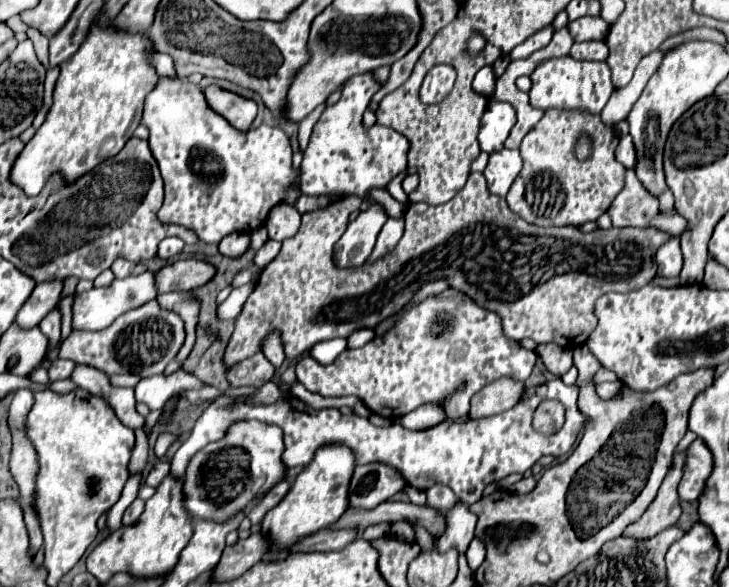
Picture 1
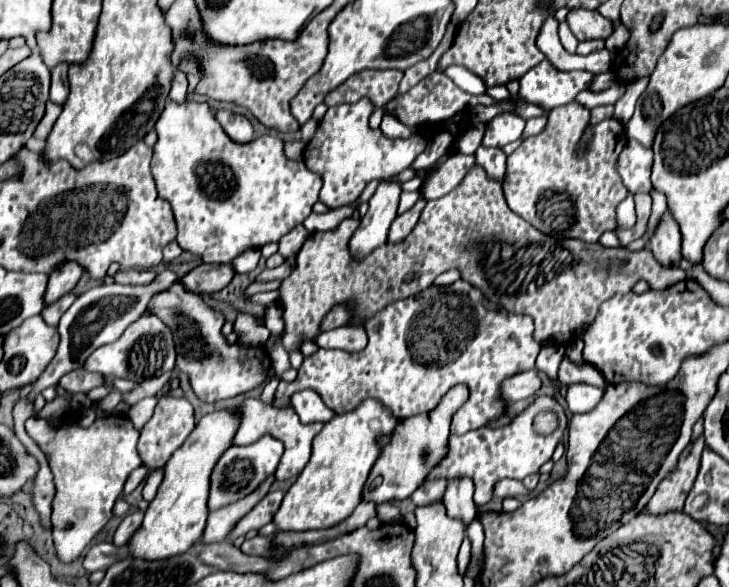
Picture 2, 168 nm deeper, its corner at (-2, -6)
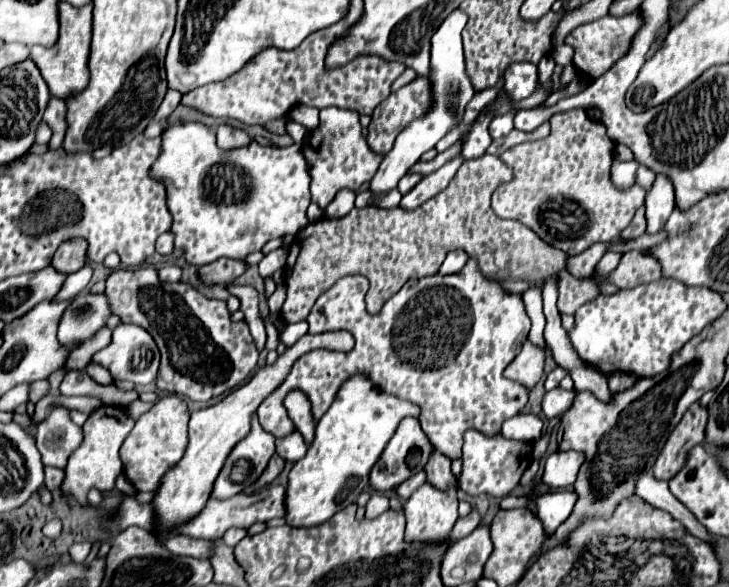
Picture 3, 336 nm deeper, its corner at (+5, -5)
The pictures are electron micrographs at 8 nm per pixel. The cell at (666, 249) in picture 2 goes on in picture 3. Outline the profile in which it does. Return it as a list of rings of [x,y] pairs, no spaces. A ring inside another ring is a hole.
[[[657,176],[653,188],[647,192],[645,208],[647,208],[647,234],[661,232],[675,208],[673,186],[665,176]]]

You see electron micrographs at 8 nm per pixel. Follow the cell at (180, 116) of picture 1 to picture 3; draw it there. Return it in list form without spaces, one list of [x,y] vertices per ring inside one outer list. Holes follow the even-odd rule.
[[[203,122],[169,124],[161,134],[161,154],[151,168],[151,178],[159,180],[167,190],[167,206],[173,216],[171,232],[175,234],[175,248],[183,250],[185,260],[195,266],[211,264],[223,256],[243,260],[247,254],[261,250],[271,238],[297,234],[309,224],[305,212],[311,204],[311,176],[299,144],[287,148],[265,148],[251,140],[249,146],[221,150],[215,144],[215,134]]]

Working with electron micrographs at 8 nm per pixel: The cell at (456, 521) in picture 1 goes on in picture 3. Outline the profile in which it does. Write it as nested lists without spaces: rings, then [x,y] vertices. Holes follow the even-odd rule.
[[[439,450],[433,452],[431,460],[425,466],[425,472],[427,482],[439,490],[449,490],[451,486],[457,486],[457,476],[451,472],[451,460],[443,456]]]

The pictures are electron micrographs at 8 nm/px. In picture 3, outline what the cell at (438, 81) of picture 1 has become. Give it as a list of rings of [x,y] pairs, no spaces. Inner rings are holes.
[[[417,76],[413,82],[409,82],[407,86],[403,86],[401,90],[393,92],[389,98],[385,98],[373,112],[373,120],[369,124],[369,134],[367,134],[367,142],[375,152],[385,154],[387,150],[391,150],[391,146],[395,144],[395,138],[399,136],[399,132],[413,122],[415,118],[423,118],[423,114],[427,114],[427,110],[431,110],[433,106],[433,94],[431,94],[431,80],[427,76]]]

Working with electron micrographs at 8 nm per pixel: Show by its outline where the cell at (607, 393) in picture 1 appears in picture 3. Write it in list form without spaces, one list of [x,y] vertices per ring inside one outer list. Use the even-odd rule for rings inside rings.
[[[563,388],[547,392],[543,398],[543,414],[547,414],[549,420],[553,420],[555,416],[563,416],[571,408],[571,402],[575,402],[575,394],[577,394],[575,390],[563,390]]]

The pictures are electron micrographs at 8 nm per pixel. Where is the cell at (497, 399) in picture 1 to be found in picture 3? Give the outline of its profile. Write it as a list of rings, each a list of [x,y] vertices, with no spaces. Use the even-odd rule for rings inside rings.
[[[525,342],[519,356],[505,368],[503,376],[531,390],[543,374],[543,360],[545,360],[545,350],[533,346],[531,342]]]

